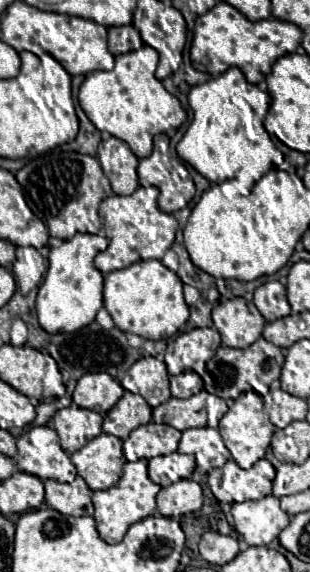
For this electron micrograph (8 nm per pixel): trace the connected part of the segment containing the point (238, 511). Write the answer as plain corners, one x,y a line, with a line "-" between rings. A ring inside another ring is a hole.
265,496
231,506
233,528
249,546
267,546
289,524
289,516
279,508
279,498

